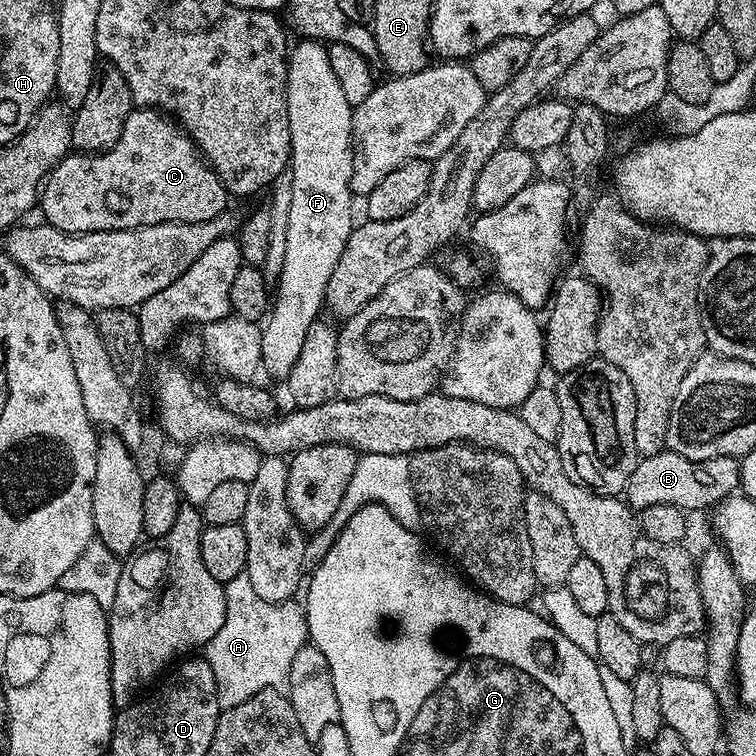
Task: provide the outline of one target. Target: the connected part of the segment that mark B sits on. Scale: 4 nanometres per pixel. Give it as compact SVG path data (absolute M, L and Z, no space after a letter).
M670 451L659 452L653 456L643 457L637 463L634 474L630 478L626 489L626 503L629 508L639 510L646 506L655 504L669 504L688 510L693 504L696 508L708 508L720 503L721 500L728 499L740 488L740 460L734 456L719 456L713 460L691 460L682 458L682 454L674 454Z

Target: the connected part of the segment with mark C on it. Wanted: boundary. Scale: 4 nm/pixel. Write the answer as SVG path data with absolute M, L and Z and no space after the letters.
M147 106L137 107L126 118L126 126L118 138L118 142L109 152L98 152L95 154L69 154L59 160L48 173L40 190L38 201L39 211L44 211L43 219L63 232L109 232L110 230L122 230L123 228L141 228L151 224L165 224L166 222L178 222L179 224L201 224L220 216L229 207L230 193L224 188L216 176L216 172L208 165L207 160L200 155L188 133L172 119L171 116Z

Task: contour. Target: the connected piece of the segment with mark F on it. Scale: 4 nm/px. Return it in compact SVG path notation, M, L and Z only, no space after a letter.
M304 38L299 42L301 44L297 48L295 45L288 53L288 121L292 143L290 161L292 189L290 214L286 217L286 258L280 279L274 286L274 299L263 321L261 334L260 367L280 382L287 381L294 362L298 362L302 342L306 342L306 334L310 334L310 326L321 315L320 308L325 307L324 295L327 283L338 265L354 227L352 220L354 193L350 186L354 105L346 102L346 98L342 95L342 86L339 85L338 78L334 78L327 47L320 40Z

